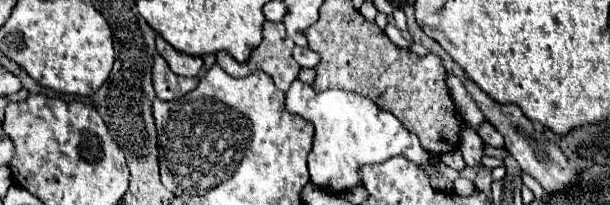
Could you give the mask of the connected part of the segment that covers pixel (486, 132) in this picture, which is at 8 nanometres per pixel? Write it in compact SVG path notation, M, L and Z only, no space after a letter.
M483 122L477 132L479 132L479 136L485 140L485 144L495 146L495 148L503 148L503 136L501 136L489 122Z

